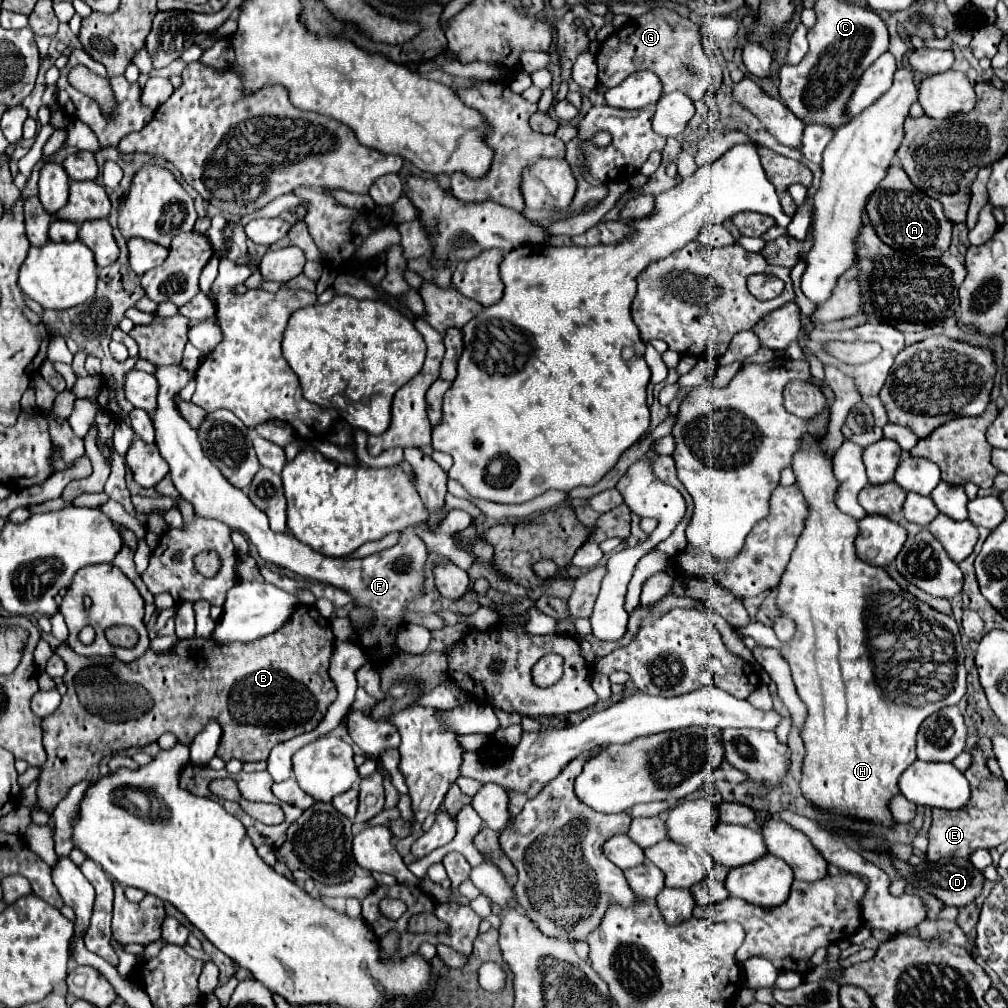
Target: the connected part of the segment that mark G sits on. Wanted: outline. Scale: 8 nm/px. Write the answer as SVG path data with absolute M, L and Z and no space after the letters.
M655 7L649 13L631 19L625 27L611 33L599 47L595 59L601 91L619 85L625 77L639 69L649 69L661 79L663 93L683 91L691 97L691 101L701 101L711 87L719 89L723 85L723 69L717 59L707 57L701 37L701 27L697 23L667 7Z

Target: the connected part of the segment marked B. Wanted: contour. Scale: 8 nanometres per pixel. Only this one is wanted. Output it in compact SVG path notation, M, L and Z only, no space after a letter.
M313 605L297 607L279 631L251 643L215 643L193 637L177 641L165 653L147 649L143 657L131 663L121 663L115 657L77 655L67 643L61 643L55 653L67 663L67 673L63 677L67 693L57 711L43 719L47 761L41 767L41 777L37 781L39 807L51 813L57 803L67 797L73 785L83 779L99 779L99 763L103 757L129 747L147 747L167 731L189 745L209 721L217 721L223 729L217 757L223 761L235 757L243 763L265 761L277 743L315 729L327 713L327 707L335 701L337 689L327 673L333 643L335 635L331 623L321 617Z

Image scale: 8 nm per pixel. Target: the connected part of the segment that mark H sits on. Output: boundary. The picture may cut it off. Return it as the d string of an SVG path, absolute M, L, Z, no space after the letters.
M803 435L799 441L799 447L793 455L793 463L791 469L795 473L797 479L797 487L801 489L801 493L805 495L805 501L809 505L809 515L805 519L805 527L797 539L797 545L791 553L789 565L777 585L777 609L783 617L791 619L795 623L795 635L789 643L781 643L781 655L787 659L789 667L791 667L791 675L793 675L793 683L797 687L797 695L801 697L801 701L807 707L807 719L805 725L801 729L801 739L805 743L805 759L803 759L803 779L801 779L801 791L803 797L817 809L831 813L831 815L843 815L843 817L853 817L871 825L881 825L881 827L895 827L895 819L889 811L889 801L899 795L899 777L901 773L909 767L909 763L913 763L913 759L917 759L915 755L915 735L919 725L933 715L935 711L947 707L947 705L955 705L961 701L961 697L967 691L967 673L965 673L965 651L961 647L961 635L959 635L959 627L955 623L953 617L941 615L937 611L933 611L929 605L921 603L919 599L915 599L913 595L909 595L907 591L903 591L901 595L901 587L897 589L897 583L887 575L885 569L881 567L869 567L867 563L861 563L861 559L857 559L855 555L855 547L853 541L857 537L857 521L845 513L841 513L835 507L835 495L837 495L837 477L833 475L833 463L831 457L825 455L827 451L823 449L823 437L815 437L815 435Z

